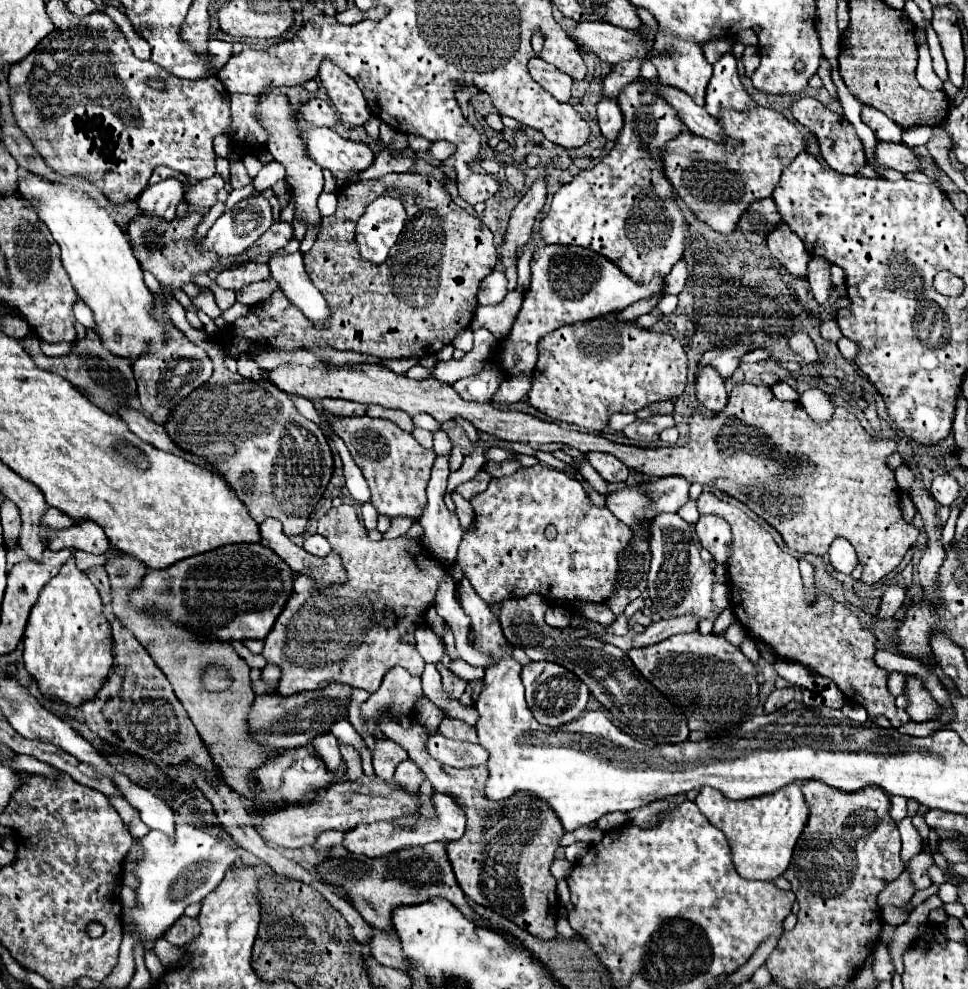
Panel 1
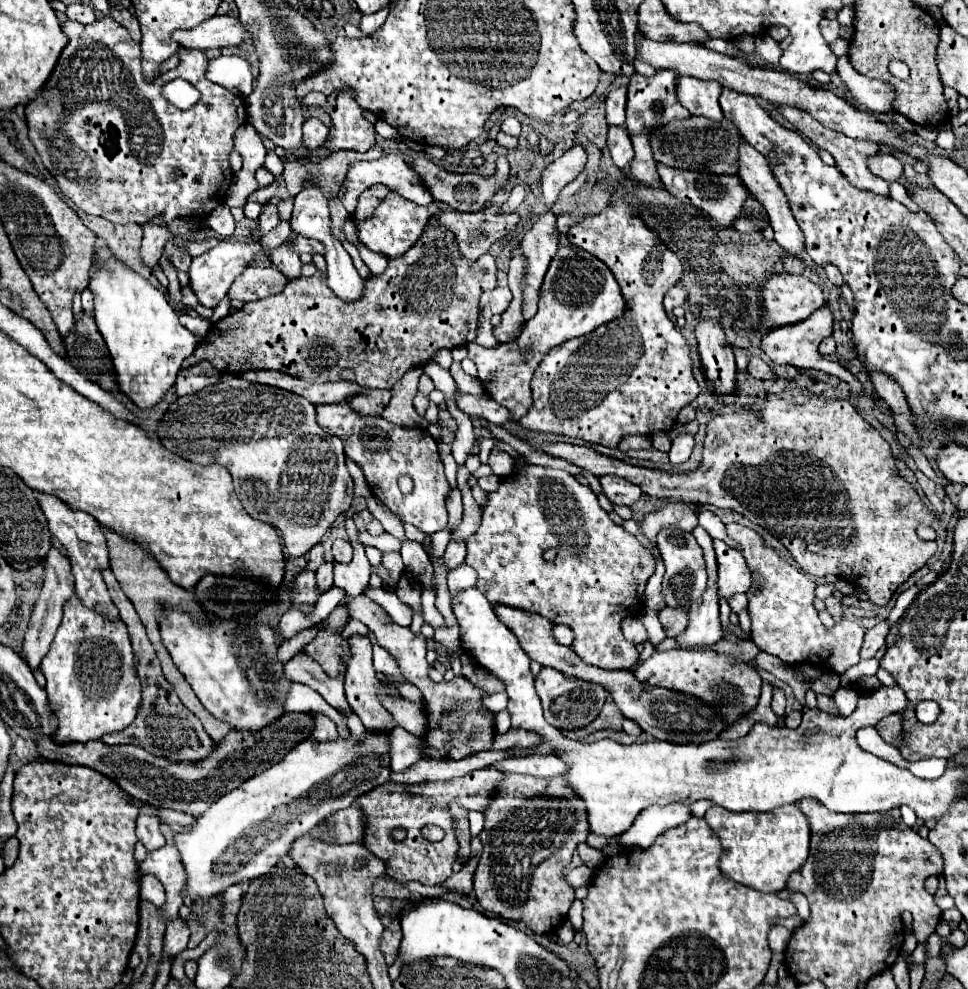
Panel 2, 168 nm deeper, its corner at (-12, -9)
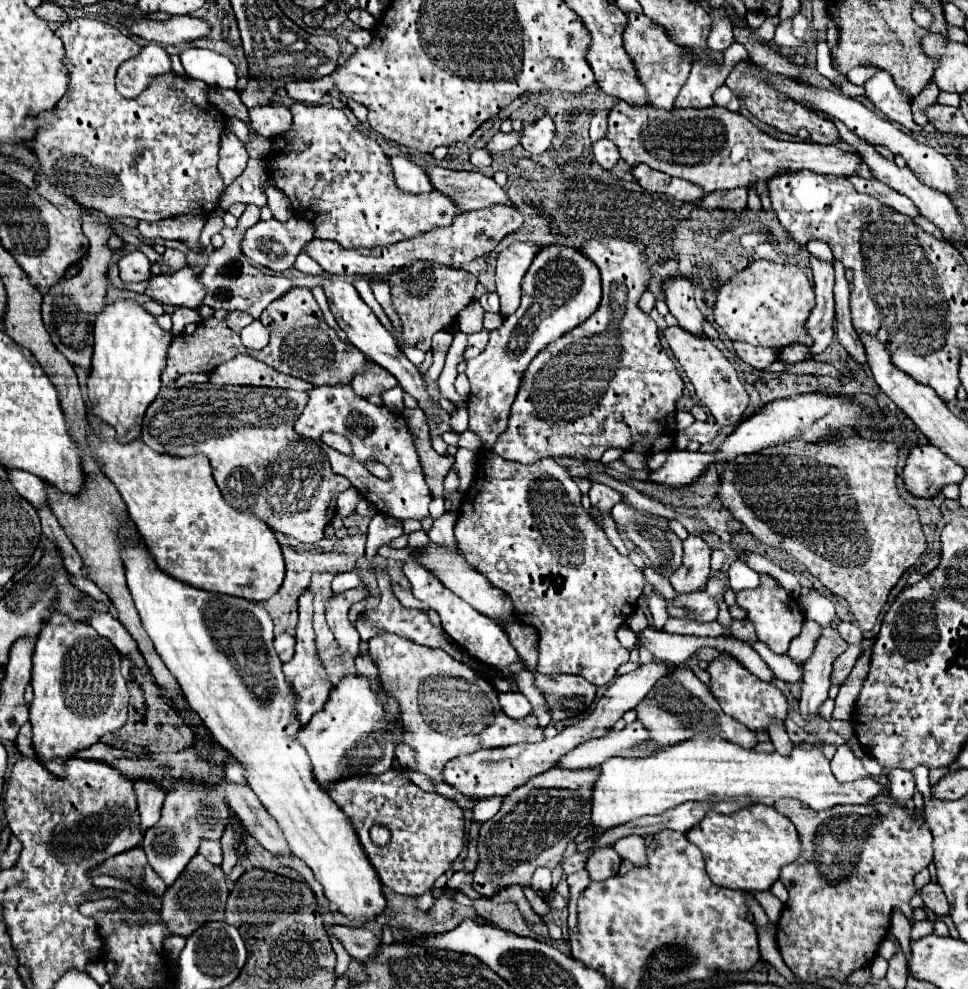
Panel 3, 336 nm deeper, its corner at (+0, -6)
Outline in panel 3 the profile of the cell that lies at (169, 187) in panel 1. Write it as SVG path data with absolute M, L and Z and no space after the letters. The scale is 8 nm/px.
M130 251L126 253L120 263L120 279L124 283L134 283L134 281L148 281L152 277L150 273L150 261L142 251Z

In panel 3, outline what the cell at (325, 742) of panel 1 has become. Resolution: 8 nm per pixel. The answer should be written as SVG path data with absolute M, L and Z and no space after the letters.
M306 591L298 599L298 613L300 613L300 621L298 621L298 629L296 629L296 653L288 663L284 663L284 675L292 683L292 689L296 693L296 703L298 703L298 719L304 725L324 707L324 703L330 695L330 689L334 685L326 673L324 663L318 659L318 649L316 649L314 629L312 629L312 595L310 595L310 591Z

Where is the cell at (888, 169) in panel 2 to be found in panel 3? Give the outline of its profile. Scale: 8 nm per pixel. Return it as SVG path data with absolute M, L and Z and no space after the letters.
M618 101L608 115L608 139L620 149L620 155L628 165L634 167L644 163L656 171L690 181L704 193L750 187L756 179L768 181L776 175L774 171L808 169L820 175L848 177L862 165L860 155L846 153L834 145L772 139L744 115L724 107L664 111L652 105L632 107Z

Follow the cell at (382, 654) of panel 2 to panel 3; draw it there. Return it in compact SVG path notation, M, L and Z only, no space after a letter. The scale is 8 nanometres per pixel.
M376 567L376 577L378 577L378 585L380 585L380 593L382 595L380 595L380 603L374 609L366 609L362 613L362 617L366 617L366 619L356 619L356 629L358 629L361 641L366 642L379 632L385 631L406 637L420 645L426 645L426 647L444 649L456 661L462 661L466 665L476 665L476 659L464 655L460 651L460 647L456 647L456 643L452 643L452 639L448 639L448 633L444 633L440 625L432 625L432 621L428 619L428 611L424 611L424 609L408 609L408 607L400 605L400 601L392 593L390 577L382 569L378 569L378 567Z

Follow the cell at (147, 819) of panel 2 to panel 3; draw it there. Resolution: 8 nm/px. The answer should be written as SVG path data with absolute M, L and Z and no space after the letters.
M148 779L136 781L136 795L138 795L138 811L140 811L140 825L142 831L150 829L160 819L160 809L166 799L166 791L160 791L160 787L152 787Z

